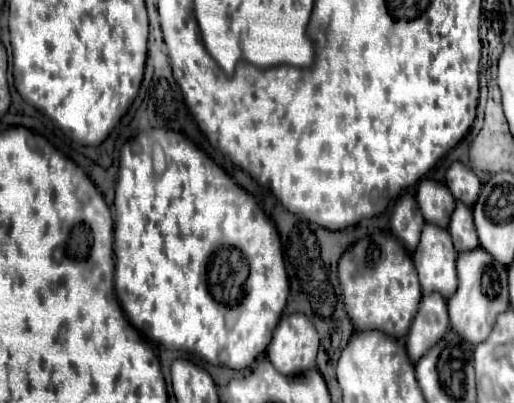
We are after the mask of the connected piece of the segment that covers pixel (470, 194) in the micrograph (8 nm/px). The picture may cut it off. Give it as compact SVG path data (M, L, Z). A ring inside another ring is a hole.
M455 161L447 169L445 185L451 189L453 197L457 201L461 201L463 205L467 205L467 207L473 207L473 203L479 197L479 189L481 189L481 183L479 183L477 175L469 167L459 163L459 161Z

